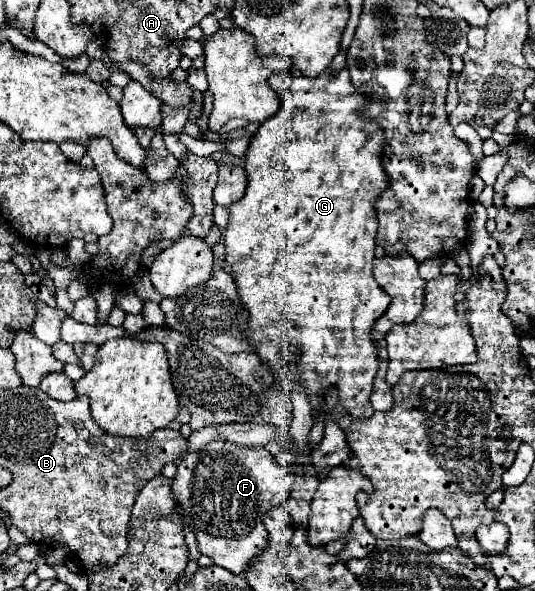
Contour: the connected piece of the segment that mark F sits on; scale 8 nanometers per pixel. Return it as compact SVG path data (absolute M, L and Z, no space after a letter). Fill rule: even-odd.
M216 439L206 447L184 455L184 459L178 463L178 471L172 481L172 493L182 505L184 523L194 531L200 553L212 557L216 565L232 573L242 573L246 571L248 563L268 545L264 515L270 507L290 497L294 479L296 475L290 469L276 463L276 459L264 447L240 447L236 443Z

